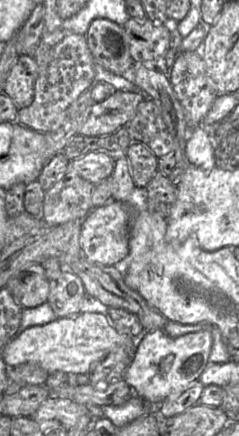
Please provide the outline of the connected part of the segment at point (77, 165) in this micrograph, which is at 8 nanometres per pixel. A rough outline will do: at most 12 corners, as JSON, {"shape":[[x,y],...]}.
{"shape":[[104,150],[69,162],[68,168],[97,185],[110,178],[115,159]]}

